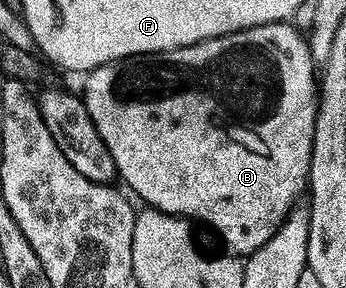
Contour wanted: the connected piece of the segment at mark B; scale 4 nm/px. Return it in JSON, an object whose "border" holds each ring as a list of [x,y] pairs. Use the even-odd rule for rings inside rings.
{"border":[[[271,21],[265,25],[239,29],[221,37],[211,37],[186,47],[168,49],[164,53],[145,53],[142,57],[126,57],[122,61],[111,61],[108,65],[92,69],[83,81],[84,106],[86,111],[90,111],[90,119],[94,119],[94,127],[98,127],[98,135],[102,135],[106,148],[114,159],[119,180],[121,182],[124,180],[144,200],[145,206],[209,225],[232,248],[229,250],[233,254],[250,255],[258,251],[258,247],[262,247],[262,243],[269,241],[289,213],[297,208],[299,201],[296,200],[300,196],[302,198],[305,196],[316,123],[318,62],[312,58],[305,34],[299,33],[292,23]]]}

